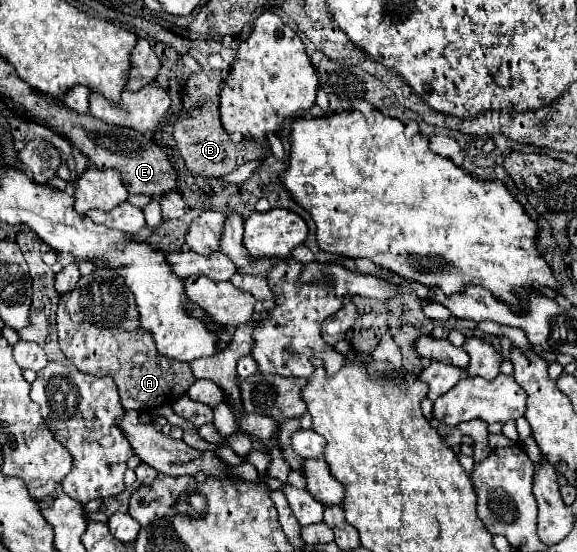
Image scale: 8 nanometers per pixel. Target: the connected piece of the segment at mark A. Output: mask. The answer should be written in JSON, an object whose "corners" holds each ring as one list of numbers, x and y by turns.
{"corners":[[79,260,77,268,81,272,77,288,63,294,57,308,59,346,67,360,81,372,111,376,119,388,123,408,147,412,163,404,173,404,173,400,183,396,195,382,189,364,169,360,157,352,153,336,139,324,133,292,129,292,129,288,109,288,125,286,115,270,101,268,91,260]]}

